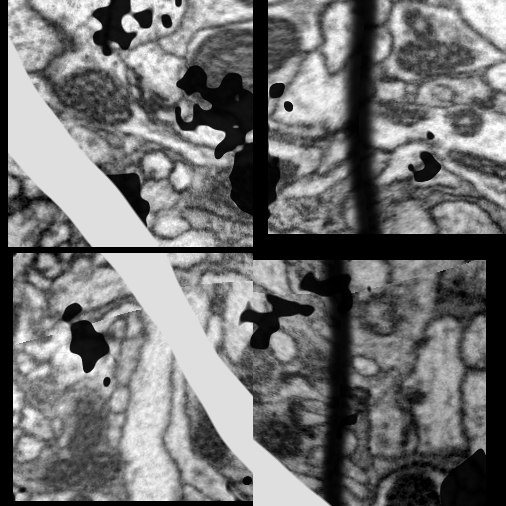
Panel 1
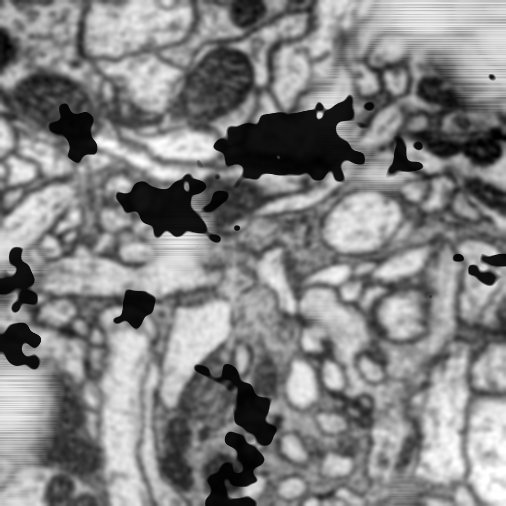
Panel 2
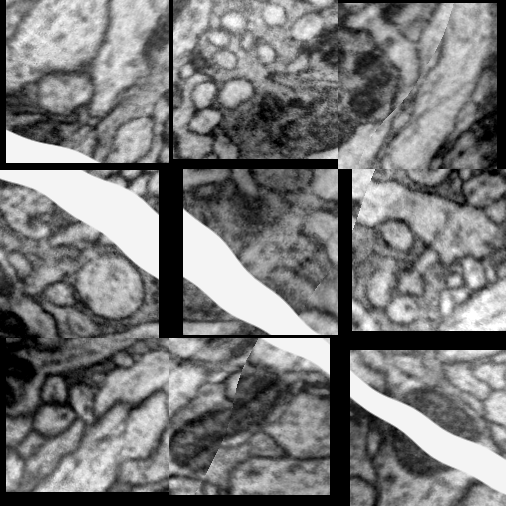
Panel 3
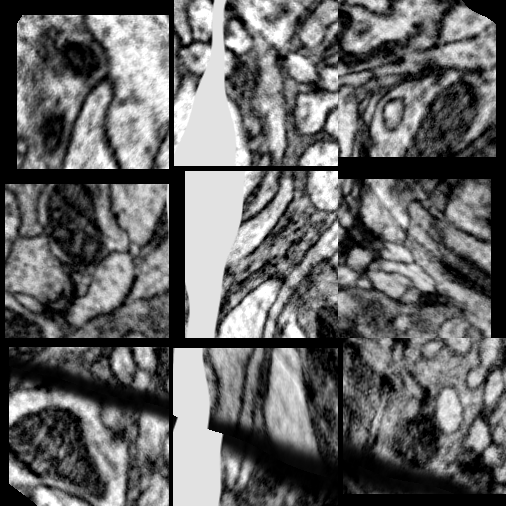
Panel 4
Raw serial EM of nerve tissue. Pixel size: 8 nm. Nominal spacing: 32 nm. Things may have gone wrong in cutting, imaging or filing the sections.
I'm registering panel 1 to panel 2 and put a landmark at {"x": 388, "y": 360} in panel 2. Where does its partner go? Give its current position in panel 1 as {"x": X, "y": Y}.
{"x": 379, "y": 354}

